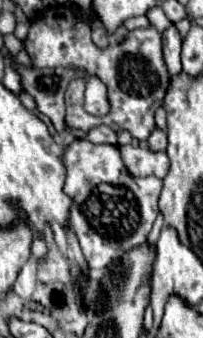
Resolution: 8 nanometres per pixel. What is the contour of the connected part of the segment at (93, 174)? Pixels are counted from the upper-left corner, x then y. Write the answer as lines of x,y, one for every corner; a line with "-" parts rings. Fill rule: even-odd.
76,139
64,149
64,167
64,193
72,199
70,227
80,241
90,271
102,273
112,261
146,243
158,215
162,179
154,175
142,179
132,177
116,145
94,145
88,139

